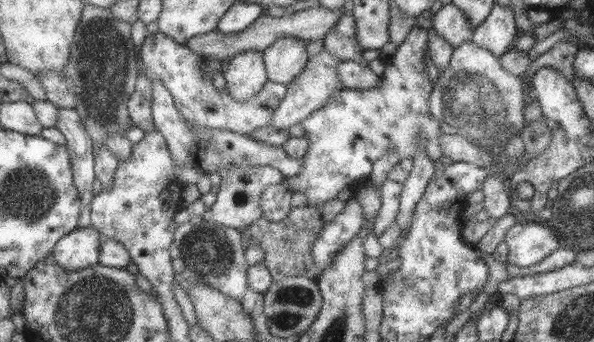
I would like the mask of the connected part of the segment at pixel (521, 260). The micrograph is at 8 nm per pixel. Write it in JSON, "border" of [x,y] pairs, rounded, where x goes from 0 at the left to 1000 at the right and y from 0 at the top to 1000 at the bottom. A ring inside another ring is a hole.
{"border":[[[874,643],[848,690],[855,716],[850,760],[864,778],[884,784],[911,766],[939,719],[938,687],[923,652]]]}

